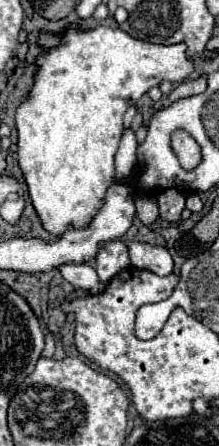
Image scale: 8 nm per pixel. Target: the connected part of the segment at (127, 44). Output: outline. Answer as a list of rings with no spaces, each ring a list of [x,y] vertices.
[[[100,25],[92,31],[86,31],[86,33],[78,33],[78,31],[66,31],[64,35],[48,35],[48,33],[40,33],[40,45],[42,47],[48,47],[46,53],[42,53],[38,57],[38,73],[36,73],[36,81],[34,81],[34,87],[30,91],[30,95],[26,97],[26,101],[22,101],[22,105],[16,109],[16,127],[18,127],[18,165],[24,173],[24,181],[28,185],[28,195],[32,199],[32,205],[36,209],[36,215],[40,217],[44,229],[50,233],[50,235],[62,235],[66,229],[70,227],[86,227],[94,215],[98,213],[98,209],[102,207],[104,203],[104,197],[106,197],[106,191],[110,189],[110,185],[114,183],[114,153],[118,149],[118,143],[120,143],[120,137],[122,137],[122,131],[124,131],[124,125],[122,125],[122,117],[126,113],[126,109],[130,105],[134,105],[150,87],[154,85],[160,85],[162,81],[184,81],[190,77],[190,73],[194,71],[194,61],[186,55],[186,43],[176,43],[176,45],[152,45],[152,43],[146,43],[146,41],[140,41],[140,39],[134,39],[130,37],[128,33],[124,33],[122,29],[112,29],[112,27],[106,27],[106,25]]]

